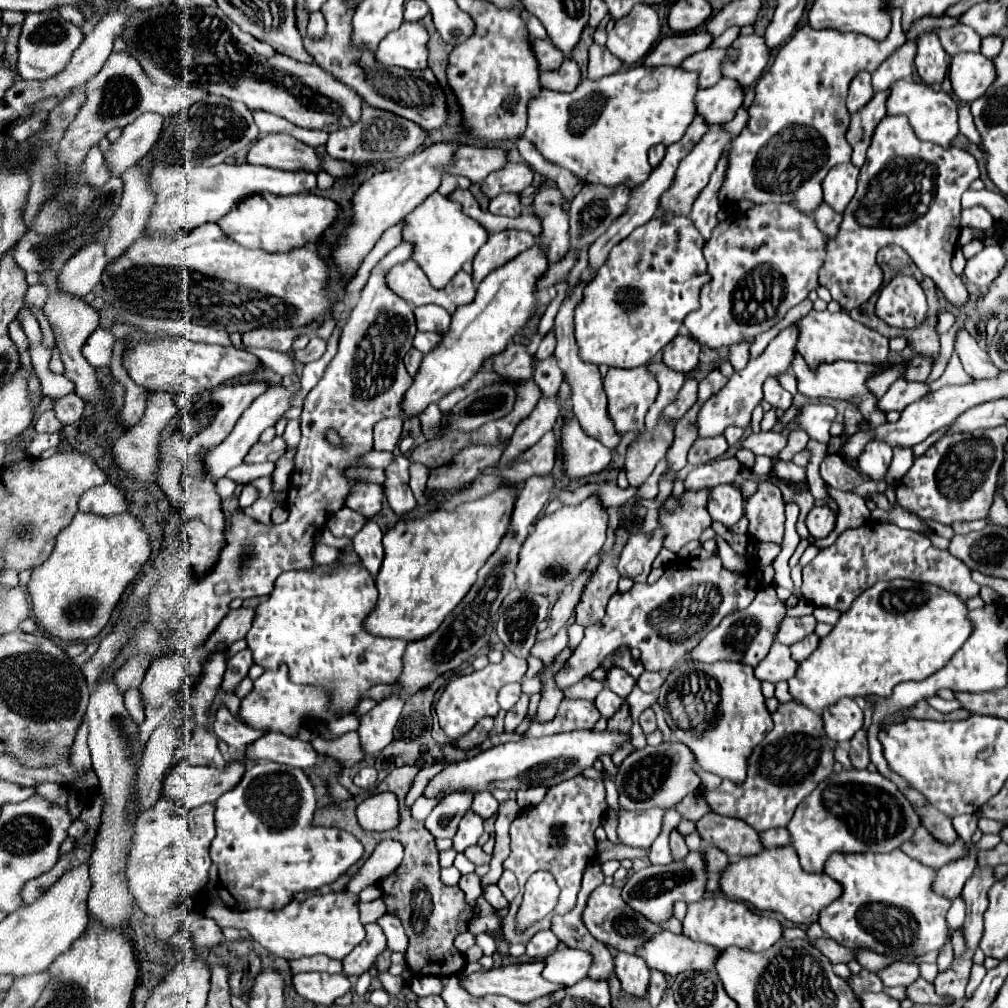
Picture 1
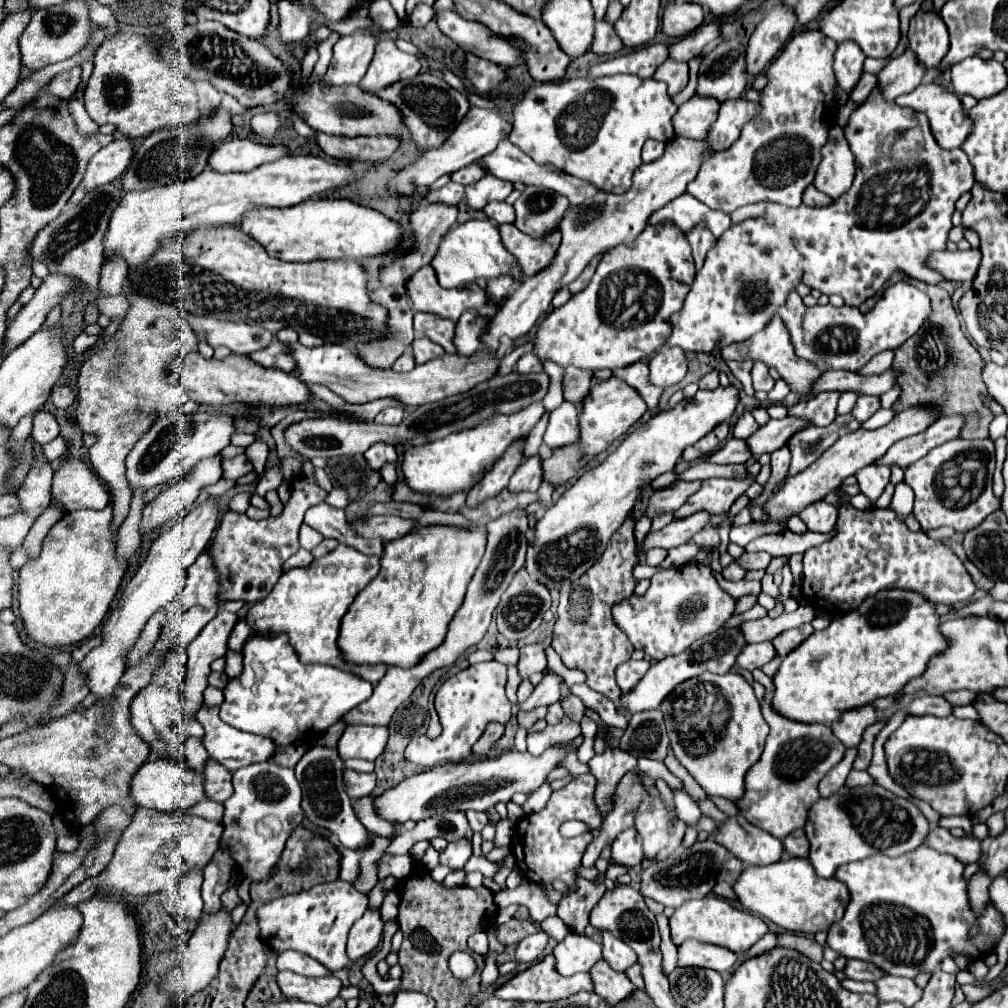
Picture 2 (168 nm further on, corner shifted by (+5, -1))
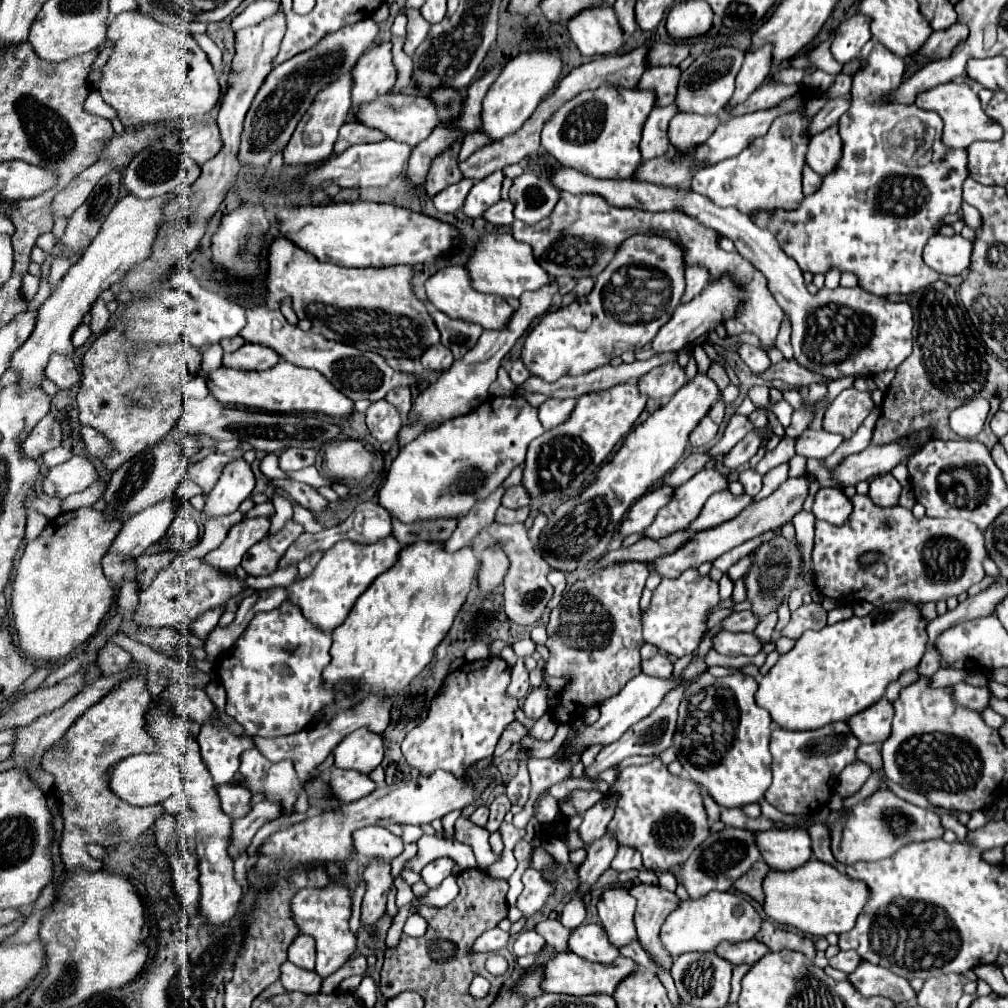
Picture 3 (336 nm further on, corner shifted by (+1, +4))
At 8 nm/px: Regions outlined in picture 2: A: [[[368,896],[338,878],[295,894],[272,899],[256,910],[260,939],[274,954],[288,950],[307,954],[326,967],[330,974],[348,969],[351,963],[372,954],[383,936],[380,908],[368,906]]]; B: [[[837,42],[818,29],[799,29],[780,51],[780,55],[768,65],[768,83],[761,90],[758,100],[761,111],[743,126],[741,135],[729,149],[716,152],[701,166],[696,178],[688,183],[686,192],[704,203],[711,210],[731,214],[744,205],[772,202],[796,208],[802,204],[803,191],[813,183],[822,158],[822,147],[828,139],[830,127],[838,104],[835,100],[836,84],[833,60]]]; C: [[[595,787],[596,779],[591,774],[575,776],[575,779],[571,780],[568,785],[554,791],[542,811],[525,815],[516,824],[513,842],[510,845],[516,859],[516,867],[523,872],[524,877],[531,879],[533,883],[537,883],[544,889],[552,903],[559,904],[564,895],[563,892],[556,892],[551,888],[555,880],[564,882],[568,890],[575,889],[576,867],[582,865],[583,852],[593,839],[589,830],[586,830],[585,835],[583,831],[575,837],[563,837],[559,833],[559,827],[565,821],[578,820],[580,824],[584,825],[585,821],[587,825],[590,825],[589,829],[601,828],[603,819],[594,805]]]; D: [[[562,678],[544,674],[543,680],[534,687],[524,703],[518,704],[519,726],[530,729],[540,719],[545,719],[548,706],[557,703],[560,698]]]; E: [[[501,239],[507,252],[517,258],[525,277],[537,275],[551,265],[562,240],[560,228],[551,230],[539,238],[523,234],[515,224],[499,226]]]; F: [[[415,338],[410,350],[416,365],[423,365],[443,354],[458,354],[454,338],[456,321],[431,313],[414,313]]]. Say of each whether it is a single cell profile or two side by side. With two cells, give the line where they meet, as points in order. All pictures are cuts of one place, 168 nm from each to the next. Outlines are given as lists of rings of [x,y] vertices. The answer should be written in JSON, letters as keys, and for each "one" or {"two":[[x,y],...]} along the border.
{"A":{"two":[[368,906],[350,927],[347,935],[345,949],[347,958],[351,962]]},"B":"one","C":"one","D":{"two":[[547,706],[543,704],[530,710],[519,710]]},"E":"one","F":{"two":[[415,335],[421,334],[428,337],[436,342],[445,353]]}}

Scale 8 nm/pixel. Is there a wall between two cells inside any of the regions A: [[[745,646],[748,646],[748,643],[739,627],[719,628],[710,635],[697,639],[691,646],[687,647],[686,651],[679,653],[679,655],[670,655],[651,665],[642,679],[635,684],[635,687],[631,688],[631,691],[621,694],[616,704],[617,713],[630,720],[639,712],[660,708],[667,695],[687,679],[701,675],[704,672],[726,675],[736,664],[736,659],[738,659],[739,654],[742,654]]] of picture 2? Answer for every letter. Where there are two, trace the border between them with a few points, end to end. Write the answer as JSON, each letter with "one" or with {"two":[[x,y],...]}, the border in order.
{"A":"one"}

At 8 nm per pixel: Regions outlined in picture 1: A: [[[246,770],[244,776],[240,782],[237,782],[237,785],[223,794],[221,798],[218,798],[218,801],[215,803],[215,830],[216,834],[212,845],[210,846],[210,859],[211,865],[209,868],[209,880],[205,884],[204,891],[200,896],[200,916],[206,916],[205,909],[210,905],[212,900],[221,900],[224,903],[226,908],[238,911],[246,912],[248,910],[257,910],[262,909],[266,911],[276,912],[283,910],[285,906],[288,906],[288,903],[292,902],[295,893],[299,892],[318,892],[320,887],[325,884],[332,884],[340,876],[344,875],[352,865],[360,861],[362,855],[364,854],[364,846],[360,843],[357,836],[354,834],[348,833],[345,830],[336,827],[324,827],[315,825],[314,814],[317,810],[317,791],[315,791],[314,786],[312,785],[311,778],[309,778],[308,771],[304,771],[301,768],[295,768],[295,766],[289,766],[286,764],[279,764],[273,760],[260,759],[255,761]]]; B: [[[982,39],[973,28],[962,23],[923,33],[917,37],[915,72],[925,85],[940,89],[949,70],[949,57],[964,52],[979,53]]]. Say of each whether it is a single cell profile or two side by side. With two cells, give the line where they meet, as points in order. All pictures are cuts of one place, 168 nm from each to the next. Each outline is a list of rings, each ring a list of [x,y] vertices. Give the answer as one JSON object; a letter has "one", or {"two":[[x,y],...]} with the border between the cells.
{"A":"one","B":{"two":[[929,33],[933,32],[937,36],[939,44],[948,57]]}}

